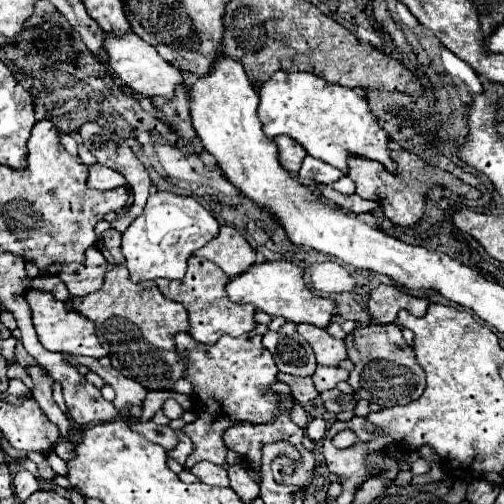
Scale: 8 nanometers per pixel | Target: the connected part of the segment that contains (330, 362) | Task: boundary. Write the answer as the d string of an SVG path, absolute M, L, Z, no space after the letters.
M299 324L297 332L311 344L315 350L317 362L321 366L339 366L343 360L347 360L347 350L343 340L337 340L327 334L327 330L317 328L313 324Z

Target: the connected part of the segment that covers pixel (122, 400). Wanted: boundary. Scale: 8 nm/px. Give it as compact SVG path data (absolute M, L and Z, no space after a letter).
M69 354L65 355L64 359L73 366L84 365L87 366L91 372L99 374L99 376L105 380L105 384L109 384L109 386L115 390L113 406L115 406L117 410L129 408L129 414L141 416L141 402L145 400L147 390L145 390L139 382L135 382L135 380L131 380L131 378L125 378L125 376L123 376L119 370L115 370L113 366L101 366L99 360L95 360L95 358L92 357Z

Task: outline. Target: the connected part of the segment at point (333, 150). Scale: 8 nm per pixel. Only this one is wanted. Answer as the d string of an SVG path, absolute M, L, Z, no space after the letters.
M275 72L271 80L263 84L259 96L259 118L265 136L291 136L309 156L319 158L345 174L349 174L349 156L377 160L389 172L397 172L397 164L391 160L391 150L387 146L391 138L379 126L363 92L325 82L309 72Z

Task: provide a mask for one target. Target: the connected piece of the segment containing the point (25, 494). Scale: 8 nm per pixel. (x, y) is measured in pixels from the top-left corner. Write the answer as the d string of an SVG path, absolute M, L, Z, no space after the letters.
M21 468L21 470L15 474L13 486L15 486L15 494L19 496L19 500L27 500L33 492L39 490L37 478L35 478L31 472L27 472L25 468Z

